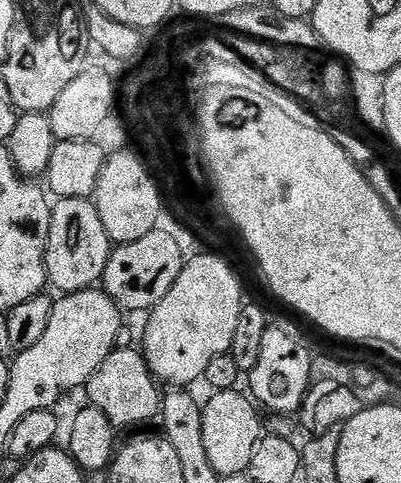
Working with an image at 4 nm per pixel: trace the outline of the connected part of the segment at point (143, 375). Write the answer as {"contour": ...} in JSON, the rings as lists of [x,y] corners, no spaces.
{"contour":[[[136,347],[113,349],[106,363],[102,363],[102,367],[98,367],[98,371],[94,371],[94,375],[89,379],[86,386],[87,393],[87,404],[102,411],[106,419],[110,419],[110,423],[117,427],[140,425],[143,421],[150,420],[155,413],[157,416],[162,409],[161,386],[153,377],[143,352]]]}

